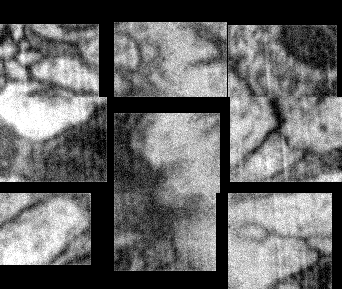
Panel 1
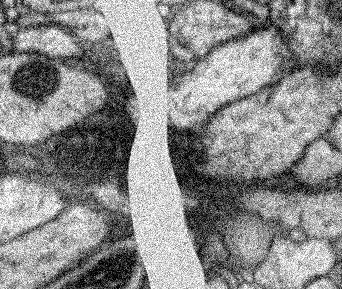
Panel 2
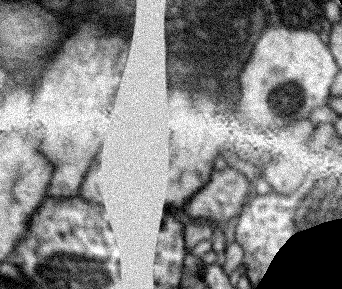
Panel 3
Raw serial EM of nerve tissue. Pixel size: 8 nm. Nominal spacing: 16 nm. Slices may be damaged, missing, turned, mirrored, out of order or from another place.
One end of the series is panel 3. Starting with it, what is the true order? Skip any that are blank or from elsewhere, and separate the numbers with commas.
3, 1, 2

